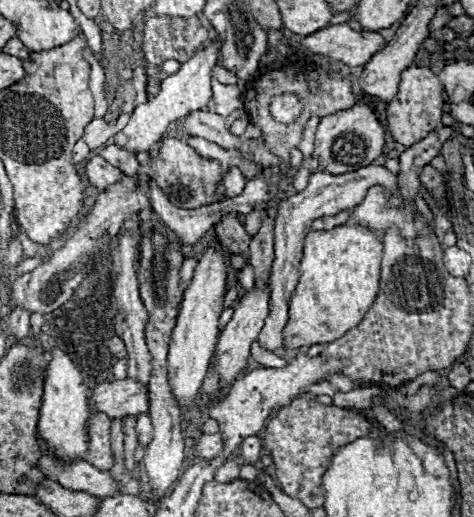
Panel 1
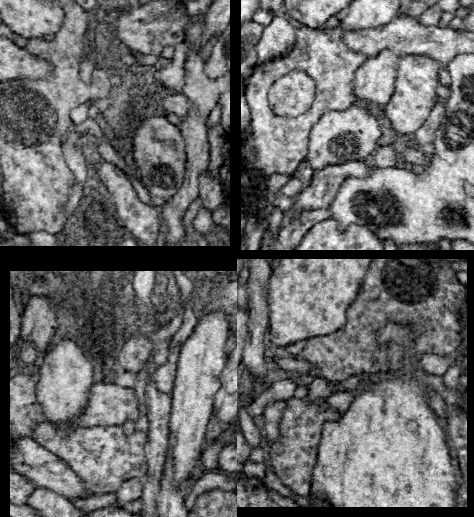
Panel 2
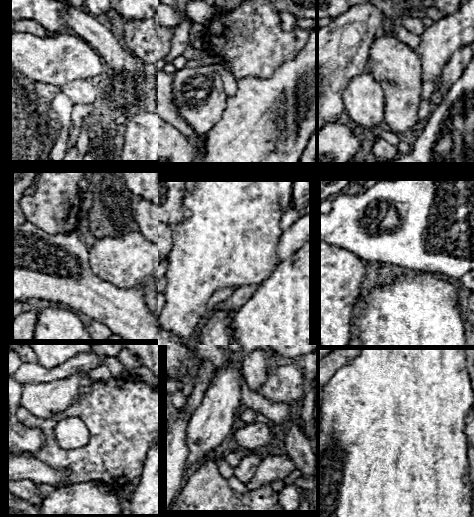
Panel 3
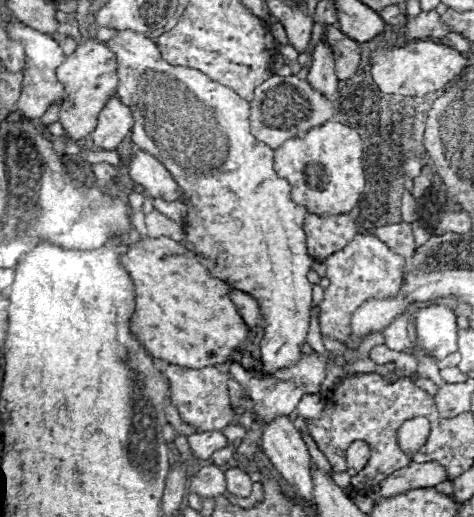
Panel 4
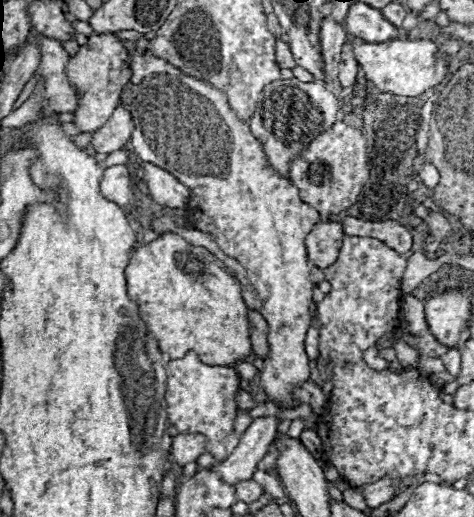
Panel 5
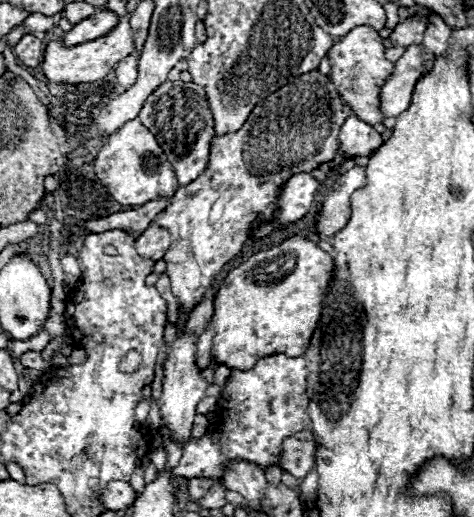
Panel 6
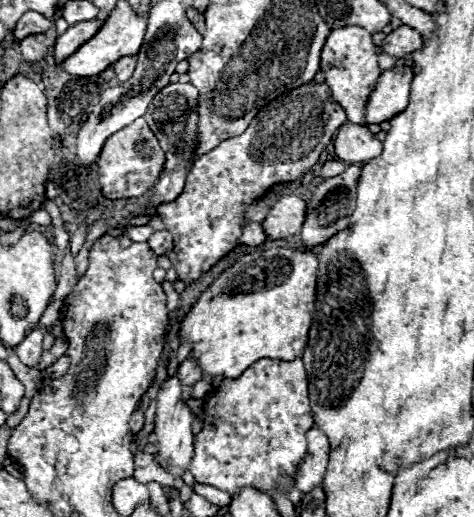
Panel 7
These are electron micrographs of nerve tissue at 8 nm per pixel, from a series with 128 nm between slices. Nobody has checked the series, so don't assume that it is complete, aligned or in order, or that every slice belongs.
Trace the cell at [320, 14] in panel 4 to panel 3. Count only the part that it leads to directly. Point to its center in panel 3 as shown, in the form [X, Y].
[168, 18]

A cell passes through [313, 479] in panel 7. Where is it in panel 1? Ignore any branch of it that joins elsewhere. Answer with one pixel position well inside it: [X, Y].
[210, 446]

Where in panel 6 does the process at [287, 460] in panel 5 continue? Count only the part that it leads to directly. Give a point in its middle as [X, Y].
[153, 508]

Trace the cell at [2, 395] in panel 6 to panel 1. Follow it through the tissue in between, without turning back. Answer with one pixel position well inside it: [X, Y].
[122, 398]

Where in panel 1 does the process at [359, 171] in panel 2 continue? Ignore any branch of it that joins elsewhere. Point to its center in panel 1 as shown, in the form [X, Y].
[326, 193]

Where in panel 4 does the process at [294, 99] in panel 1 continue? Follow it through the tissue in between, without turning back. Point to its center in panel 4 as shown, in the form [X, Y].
[218, 36]

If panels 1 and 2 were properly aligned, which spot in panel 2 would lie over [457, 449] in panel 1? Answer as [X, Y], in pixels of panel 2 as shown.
[450, 438]

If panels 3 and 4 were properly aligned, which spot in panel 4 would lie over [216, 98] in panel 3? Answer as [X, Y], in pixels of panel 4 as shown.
[255, 109]

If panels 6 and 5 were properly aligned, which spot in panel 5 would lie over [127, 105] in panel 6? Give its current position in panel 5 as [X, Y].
[346, 105]

